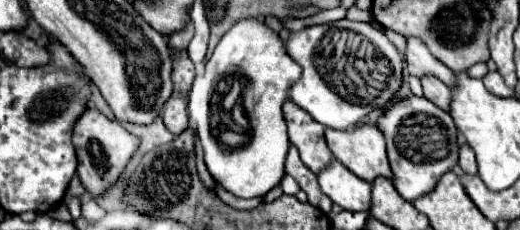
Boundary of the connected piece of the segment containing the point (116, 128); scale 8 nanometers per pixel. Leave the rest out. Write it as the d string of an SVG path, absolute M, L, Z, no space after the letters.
M86 107L86 111L76 121L72 143L76 149L76 157L78 157L76 171L80 175L82 185L92 195L102 195L108 189L108 185L112 185L118 179L118 175L124 171L126 163L138 149L138 139L132 133L128 133L120 123L104 117L94 107Z

